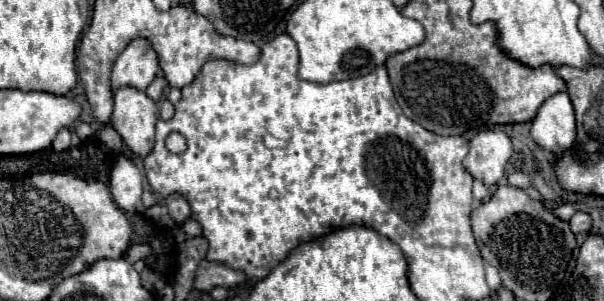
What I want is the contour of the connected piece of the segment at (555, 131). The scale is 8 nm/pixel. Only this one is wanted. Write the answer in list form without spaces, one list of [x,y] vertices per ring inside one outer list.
[[[567,93],[551,95],[533,119],[531,135],[543,149],[561,155],[575,143],[575,111]]]

